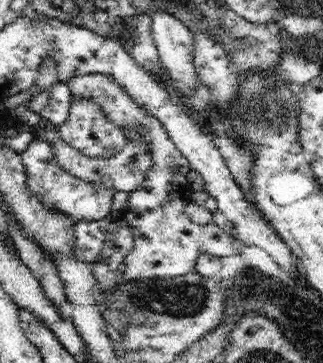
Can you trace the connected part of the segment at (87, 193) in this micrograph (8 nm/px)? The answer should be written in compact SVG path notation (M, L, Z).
M37 137L29 143L28 147L20 152L21 162L25 165L28 176L27 184L30 191L49 209L58 210L74 222L81 220L103 220L111 214L113 194L115 189L109 189L101 183L79 179L65 171L51 149L51 143L43 137Z

